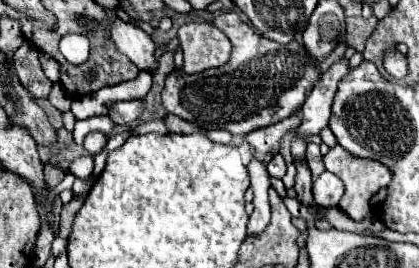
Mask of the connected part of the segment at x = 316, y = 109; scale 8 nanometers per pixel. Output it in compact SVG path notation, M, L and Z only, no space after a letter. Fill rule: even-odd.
M347 60L335 62L325 74L321 74L321 80L313 86L313 92L309 92L305 104L301 106L301 126L295 130L295 136L291 142L291 154L295 160L305 162L305 150L307 150L305 138L319 134L323 128L329 126L331 104L337 92L337 82L347 72L349 72Z

